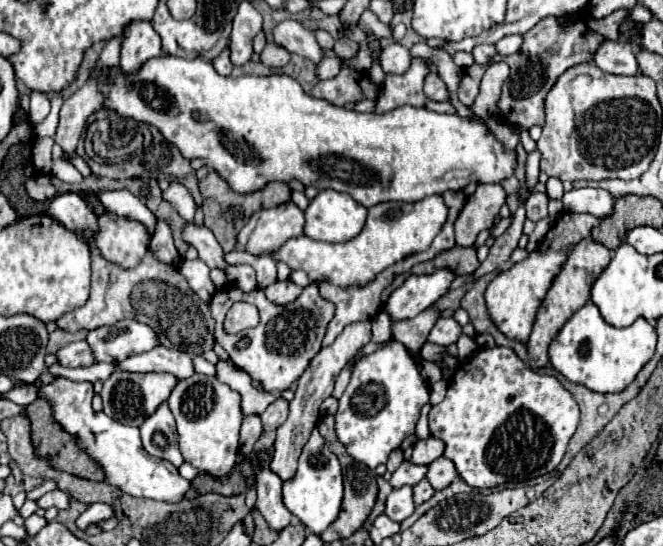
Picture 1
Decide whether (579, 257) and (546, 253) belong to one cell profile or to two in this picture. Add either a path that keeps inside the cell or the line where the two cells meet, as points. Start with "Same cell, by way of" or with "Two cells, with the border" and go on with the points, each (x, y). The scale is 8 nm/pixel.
Two cells, with the border (532, 332), (537, 310), (540, 308), (554, 277), (560, 272), (570, 251), (582, 239), (591, 236)

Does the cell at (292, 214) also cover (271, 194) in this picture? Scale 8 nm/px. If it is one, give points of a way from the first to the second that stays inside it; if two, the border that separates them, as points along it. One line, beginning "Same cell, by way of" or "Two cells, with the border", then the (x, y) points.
Two cells, with the border (237, 248), (238, 233), (250, 220), (250, 217), (253, 217), (254, 213), (257, 213), (260, 209), (274, 208), (278, 205), (286, 204), (291, 200)

